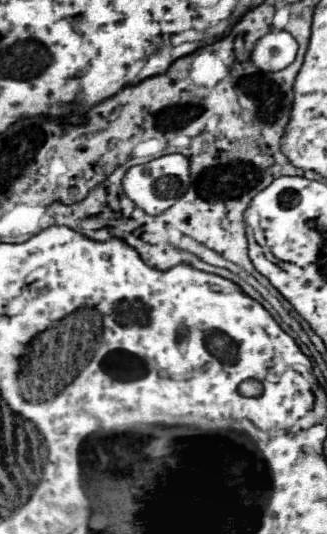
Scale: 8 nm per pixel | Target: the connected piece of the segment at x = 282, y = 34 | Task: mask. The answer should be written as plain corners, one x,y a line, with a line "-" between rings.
279,30
269,32
257,40
251,52
251,62
261,72
277,72
289,66
295,60
295,54
297,54
295,38
289,32

